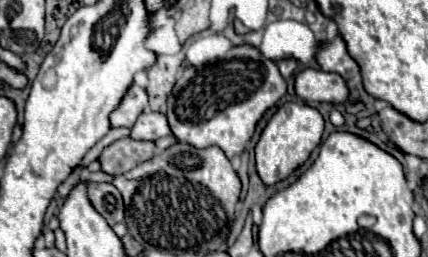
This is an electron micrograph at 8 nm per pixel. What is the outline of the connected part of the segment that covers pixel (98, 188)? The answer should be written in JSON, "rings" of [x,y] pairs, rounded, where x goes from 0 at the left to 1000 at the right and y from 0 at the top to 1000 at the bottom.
{"rings":[[[206,712],[206,774],[257,875],[290,860],[285,759],[262,712]]]}

